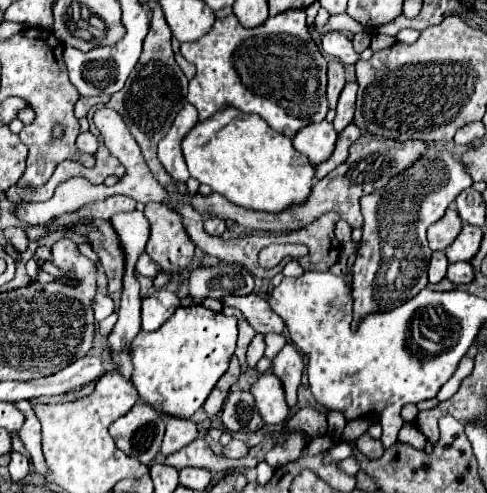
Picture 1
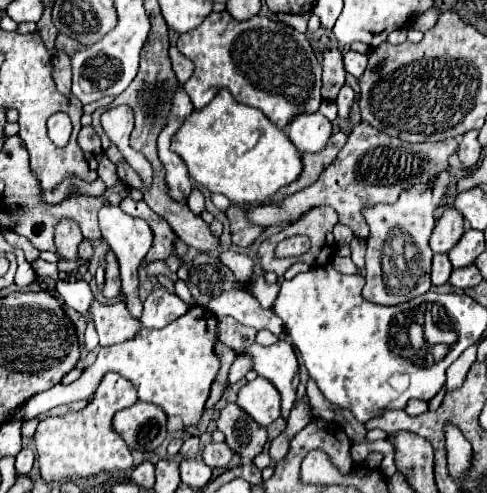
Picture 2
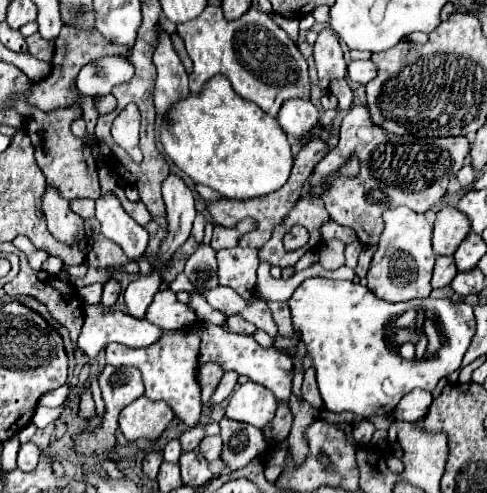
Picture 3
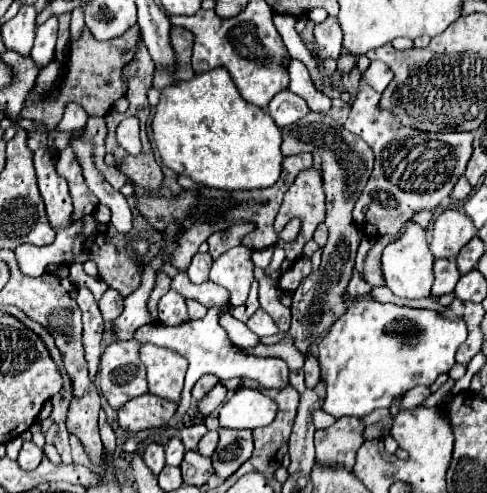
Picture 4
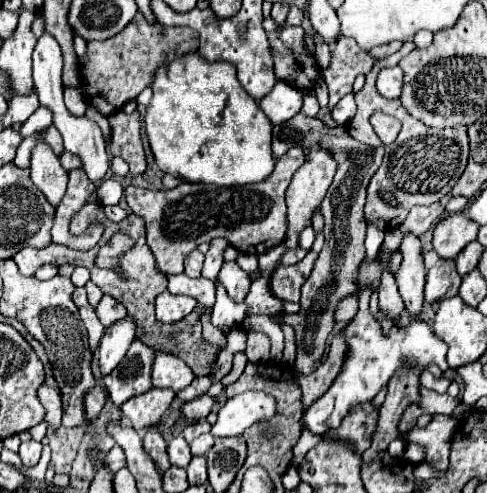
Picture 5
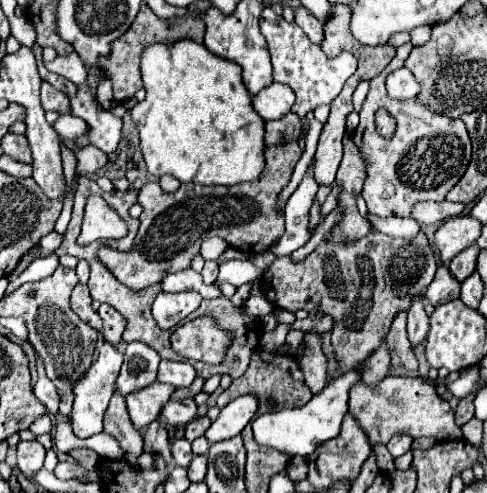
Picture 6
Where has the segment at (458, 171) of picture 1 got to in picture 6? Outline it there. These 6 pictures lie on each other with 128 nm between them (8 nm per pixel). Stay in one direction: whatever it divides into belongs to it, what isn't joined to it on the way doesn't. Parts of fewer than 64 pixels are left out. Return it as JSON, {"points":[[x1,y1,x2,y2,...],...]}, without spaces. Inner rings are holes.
{"points":[[390,216,390,218,372,218,372,224,376,226,378,232,382,234,388,234,390,238,406,238,406,240,412,240,420,226,414,218,396,218,396,216],[414,296,408,308,408,338,412,344,420,344,428,334,428,314,424,312,424,298]]}

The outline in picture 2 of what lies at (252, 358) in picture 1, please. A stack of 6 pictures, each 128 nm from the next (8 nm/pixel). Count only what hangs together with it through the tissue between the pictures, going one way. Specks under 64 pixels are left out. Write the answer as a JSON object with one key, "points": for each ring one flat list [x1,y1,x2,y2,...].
{"points":[[242,354,242,356,238,356,236,358,236,362,232,364,232,368,230,368,230,376,228,376,228,384,234,384,234,382,238,382,238,380,242,380,250,370,252,370,252,366,254,366,254,360,252,360,252,356,246,356,246,354]]}

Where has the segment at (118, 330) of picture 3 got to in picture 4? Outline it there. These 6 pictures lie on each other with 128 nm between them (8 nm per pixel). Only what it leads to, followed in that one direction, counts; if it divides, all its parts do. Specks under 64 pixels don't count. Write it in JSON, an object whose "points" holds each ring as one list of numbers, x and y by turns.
{"points":[[210,308,208,314,202,320,190,320,182,326,164,326,164,324,156,324,156,322,144,324,132,336,140,344,154,344,154,346,164,346,164,348,176,350,178,354,182,354,190,362,190,368,186,372,186,384,184,384,184,390,182,390,181,399,177,405,176,413,178,415,184,415,189,409,192,401,192,386,204,374,214,374,220,380,228,380,228,378,236,378,236,376,252,378,262,388,276,388,276,390,282,390,288,384,290,368,284,360,280,360,280,358,258,358,258,356,246,354,244,348,236,346,228,338,228,332,218,324,218,312,224,312,224,310,228,310,228,308]]}

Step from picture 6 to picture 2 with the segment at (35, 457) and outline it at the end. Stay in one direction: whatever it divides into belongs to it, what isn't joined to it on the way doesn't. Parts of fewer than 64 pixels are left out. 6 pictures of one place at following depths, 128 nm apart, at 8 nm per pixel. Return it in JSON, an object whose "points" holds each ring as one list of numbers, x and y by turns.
{"points":[[22,448,16,456,16,474,26,476,32,470,34,464,34,452,30,448]]}

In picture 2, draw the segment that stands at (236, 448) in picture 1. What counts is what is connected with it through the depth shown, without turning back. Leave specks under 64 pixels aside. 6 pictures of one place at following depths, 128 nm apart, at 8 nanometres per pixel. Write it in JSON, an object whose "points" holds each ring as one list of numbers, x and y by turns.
{"points":[[210,442,204,450,202,450,202,458,204,462,210,466,210,468,226,468,232,458,234,458,234,452,228,444,216,444,216,442]]}

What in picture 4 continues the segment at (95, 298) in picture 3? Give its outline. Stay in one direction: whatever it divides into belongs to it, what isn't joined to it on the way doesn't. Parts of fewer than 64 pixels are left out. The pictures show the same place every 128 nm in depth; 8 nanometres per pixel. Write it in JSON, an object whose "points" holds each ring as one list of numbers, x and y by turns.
{"points":[[88,288,78,290,78,306,82,310,82,322,84,322,84,348,86,348,86,362,90,368,90,378,92,382,96,380,98,374,98,364,102,356,100,340,104,332,104,320,98,310,98,304]]}

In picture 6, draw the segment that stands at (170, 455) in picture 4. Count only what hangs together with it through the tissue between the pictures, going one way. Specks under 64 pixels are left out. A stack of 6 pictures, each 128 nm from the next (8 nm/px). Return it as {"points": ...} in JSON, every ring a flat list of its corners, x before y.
{"points":[[186,438,182,440,176,440,172,444,172,456,174,456,174,462,182,468,188,468,188,464,192,462,192,450,190,450,190,442]]}

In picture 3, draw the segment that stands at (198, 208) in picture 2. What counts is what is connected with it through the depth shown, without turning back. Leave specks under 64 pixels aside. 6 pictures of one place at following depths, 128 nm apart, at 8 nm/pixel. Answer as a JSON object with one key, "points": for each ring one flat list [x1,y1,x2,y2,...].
{"points":[[197,212,194,223,193,223,191,235,195,238,198,245,203,243,204,228,205,228,206,223,207,222,204,215]]}

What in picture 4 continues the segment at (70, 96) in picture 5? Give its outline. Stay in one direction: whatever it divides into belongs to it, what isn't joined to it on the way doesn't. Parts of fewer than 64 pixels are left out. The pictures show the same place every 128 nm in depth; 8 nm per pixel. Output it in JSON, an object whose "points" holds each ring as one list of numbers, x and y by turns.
{"points":[[68,104,68,108,64,112,64,118,60,120,60,124,54,130,74,134,74,132,80,132,86,126,86,120,88,120,88,114,84,110,80,110,78,104]]}

